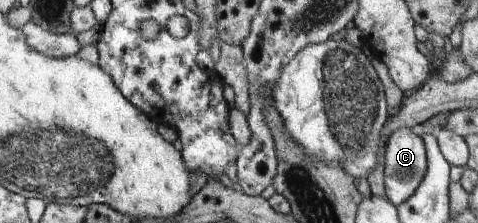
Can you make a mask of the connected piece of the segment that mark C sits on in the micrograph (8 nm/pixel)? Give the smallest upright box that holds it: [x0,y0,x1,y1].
[381,127,428,207]

